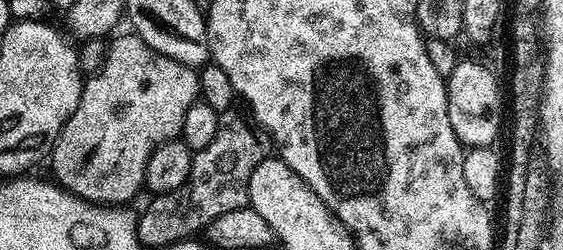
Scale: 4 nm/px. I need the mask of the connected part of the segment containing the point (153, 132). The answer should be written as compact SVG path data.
M135 32L127 33L111 39L100 71L85 81L78 108L50 155L55 181L87 202L128 204L144 186L150 156L163 142L180 138L182 120L200 96L200 76L193 67L162 56Z

